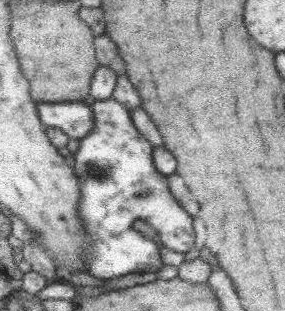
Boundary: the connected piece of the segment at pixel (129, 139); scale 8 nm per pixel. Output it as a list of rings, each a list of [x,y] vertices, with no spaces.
[[[114,97],[108,100],[95,100],[91,107],[95,122],[93,131],[83,139],[79,139],[79,148],[71,159],[81,190],[77,210],[83,218],[83,227],[89,240],[83,256],[87,272],[96,278],[114,278],[114,276],[124,276],[132,272],[157,273],[164,266],[160,260],[161,246],[145,238],[132,227],[132,224],[138,219],[145,220],[158,232],[162,246],[174,252],[186,254],[194,249],[194,240],[196,240],[192,227],[193,218],[174,198],[168,186],[167,176],[154,167],[152,156],[154,146],[134,126],[129,108],[114,100]]]

